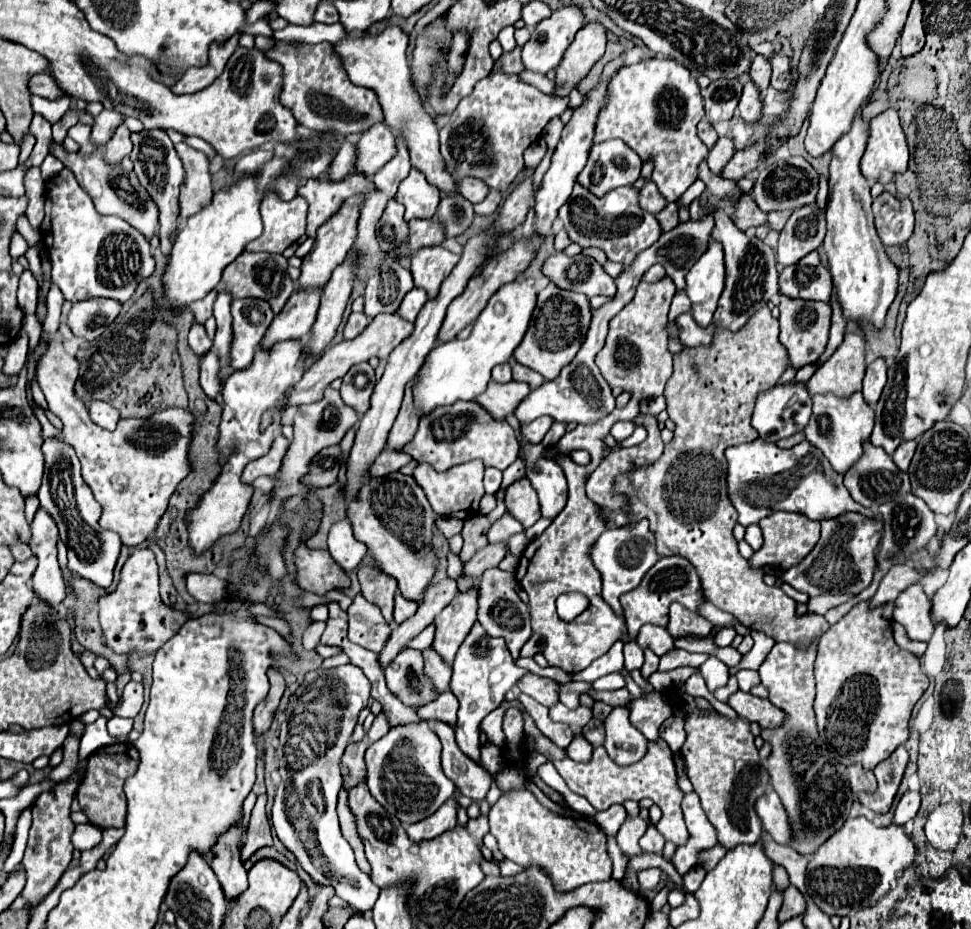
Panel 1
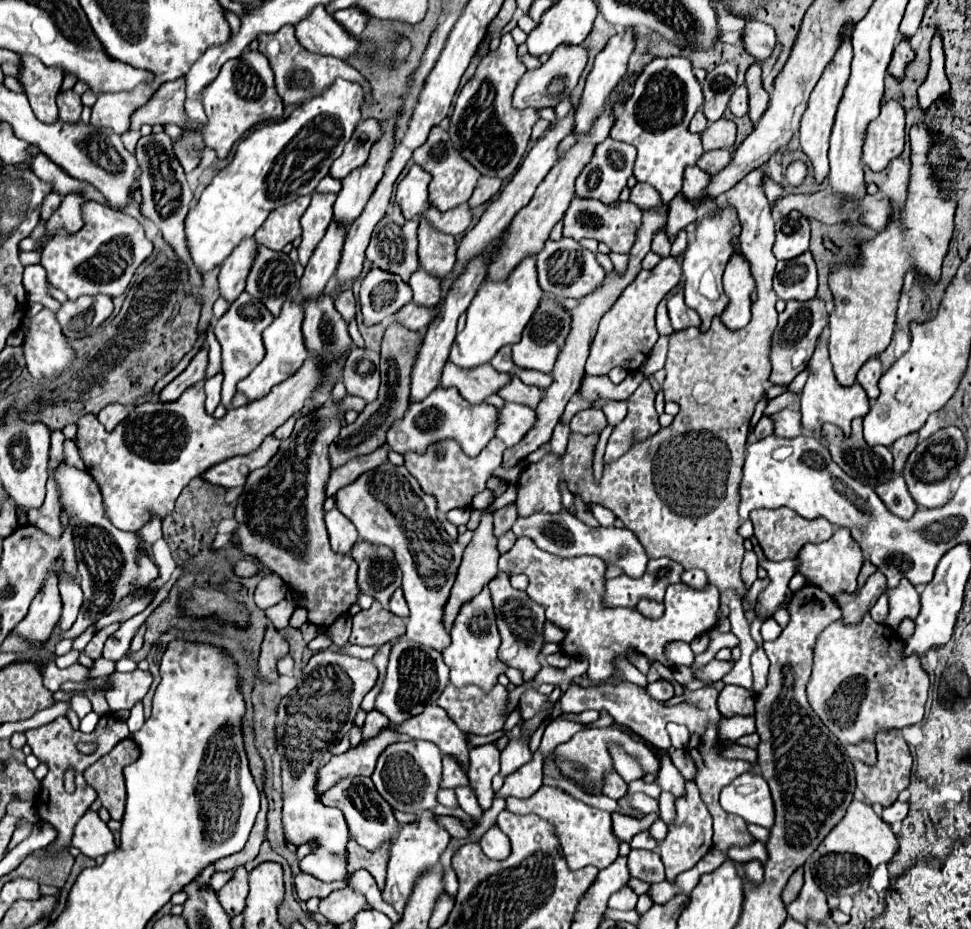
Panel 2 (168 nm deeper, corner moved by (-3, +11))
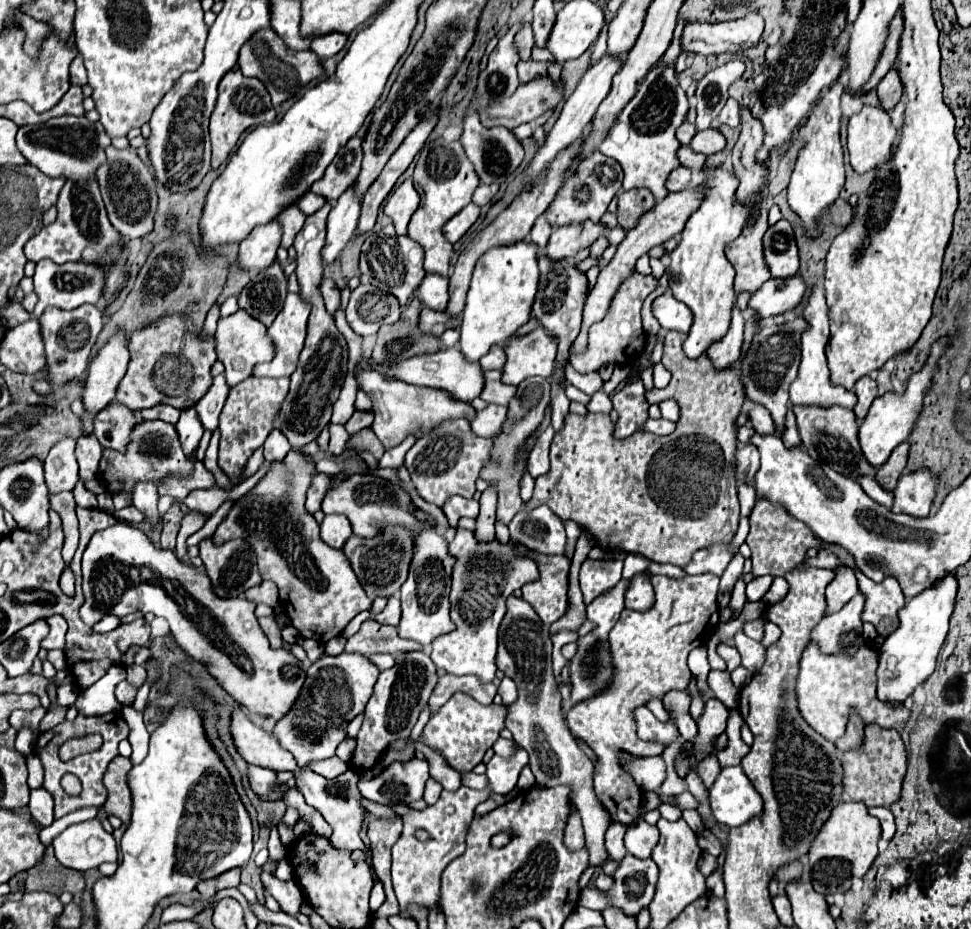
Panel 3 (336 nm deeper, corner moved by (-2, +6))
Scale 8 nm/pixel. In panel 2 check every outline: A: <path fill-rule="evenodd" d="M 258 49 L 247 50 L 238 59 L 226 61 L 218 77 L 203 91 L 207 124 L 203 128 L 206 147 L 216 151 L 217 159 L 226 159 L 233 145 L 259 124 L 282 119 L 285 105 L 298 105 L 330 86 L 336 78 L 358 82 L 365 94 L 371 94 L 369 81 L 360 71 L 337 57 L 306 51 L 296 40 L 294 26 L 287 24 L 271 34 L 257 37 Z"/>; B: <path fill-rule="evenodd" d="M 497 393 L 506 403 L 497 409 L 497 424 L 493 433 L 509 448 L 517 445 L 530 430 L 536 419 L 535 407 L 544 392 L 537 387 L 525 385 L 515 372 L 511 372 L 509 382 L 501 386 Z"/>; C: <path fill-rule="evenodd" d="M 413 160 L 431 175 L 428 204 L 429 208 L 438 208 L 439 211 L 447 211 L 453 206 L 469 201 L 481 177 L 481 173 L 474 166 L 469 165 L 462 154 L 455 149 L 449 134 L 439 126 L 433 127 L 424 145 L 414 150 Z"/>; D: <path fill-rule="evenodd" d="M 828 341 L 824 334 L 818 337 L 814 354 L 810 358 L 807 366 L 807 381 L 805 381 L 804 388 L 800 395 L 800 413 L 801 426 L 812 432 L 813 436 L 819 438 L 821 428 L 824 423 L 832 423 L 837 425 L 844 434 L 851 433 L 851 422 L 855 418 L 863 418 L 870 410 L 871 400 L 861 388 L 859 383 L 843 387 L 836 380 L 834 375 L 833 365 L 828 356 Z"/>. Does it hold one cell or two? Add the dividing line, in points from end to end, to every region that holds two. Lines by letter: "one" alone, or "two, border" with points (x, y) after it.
A: two, border (257, 51), (259, 50), (268, 61), (268, 66), (273, 72), (276, 92), (285, 104)
B: two, border (506, 402), (517, 402), (534, 409)
C: one
D: one

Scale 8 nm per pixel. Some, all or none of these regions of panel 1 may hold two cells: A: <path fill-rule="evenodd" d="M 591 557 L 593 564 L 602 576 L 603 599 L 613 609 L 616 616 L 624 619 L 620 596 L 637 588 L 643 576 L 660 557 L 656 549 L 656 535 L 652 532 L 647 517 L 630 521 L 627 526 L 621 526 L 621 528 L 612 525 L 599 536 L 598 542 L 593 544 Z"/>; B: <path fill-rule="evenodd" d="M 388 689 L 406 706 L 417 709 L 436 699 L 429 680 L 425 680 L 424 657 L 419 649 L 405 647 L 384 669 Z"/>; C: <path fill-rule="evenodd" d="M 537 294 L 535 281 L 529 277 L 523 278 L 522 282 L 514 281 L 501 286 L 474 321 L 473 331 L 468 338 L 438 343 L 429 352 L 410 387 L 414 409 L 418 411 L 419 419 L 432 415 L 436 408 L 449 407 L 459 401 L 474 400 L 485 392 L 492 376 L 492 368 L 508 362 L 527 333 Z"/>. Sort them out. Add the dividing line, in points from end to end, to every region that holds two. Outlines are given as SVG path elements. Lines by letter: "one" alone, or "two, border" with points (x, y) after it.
A: one
B: one
C: one

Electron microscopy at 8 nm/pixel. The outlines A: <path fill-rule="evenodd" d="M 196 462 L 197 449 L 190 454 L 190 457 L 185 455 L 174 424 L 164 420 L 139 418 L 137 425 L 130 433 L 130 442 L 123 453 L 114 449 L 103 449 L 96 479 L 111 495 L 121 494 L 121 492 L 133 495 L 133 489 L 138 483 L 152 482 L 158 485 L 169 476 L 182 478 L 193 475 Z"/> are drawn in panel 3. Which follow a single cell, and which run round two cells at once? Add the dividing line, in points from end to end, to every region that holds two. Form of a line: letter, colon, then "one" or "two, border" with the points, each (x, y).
A: one

